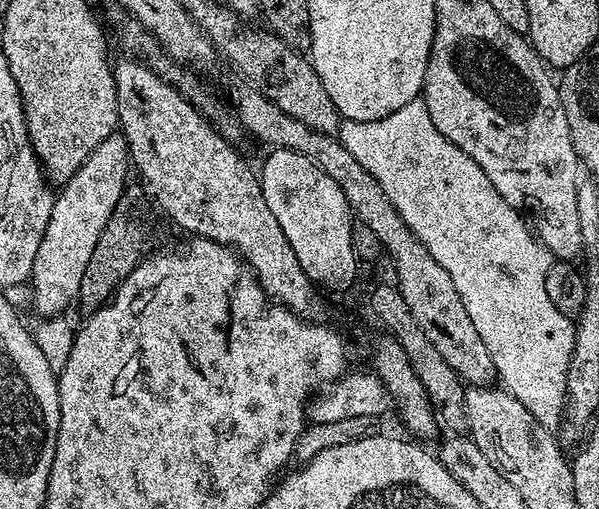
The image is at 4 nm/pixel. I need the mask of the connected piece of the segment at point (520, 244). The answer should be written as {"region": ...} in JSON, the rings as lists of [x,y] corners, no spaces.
{"region":[[[421,98],[373,122],[343,120],[337,135],[345,150],[377,178],[405,226],[413,230],[425,250],[429,250],[429,254],[445,266],[449,278],[453,278],[453,286],[457,286],[457,294],[461,294],[461,302],[465,302],[465,311],[485,341],[489,358],[493,358],[498,383],[517,398],[537,422],[549,429],[558,429],[559,419],[564,419],[567,407],[566,374],[573,358],[575,325],[572,317],[561,314],[561,310],[549,302],[545,274],[549,274],[553,257],[539,243],[528,221],[519,217],[520,209],[505,202],[493,182],[485,178],[485,170],[433,126],[433,118],[429,118],[427,104]]]}

